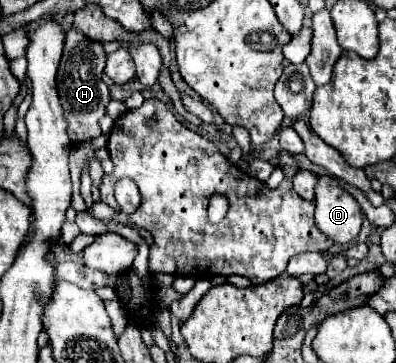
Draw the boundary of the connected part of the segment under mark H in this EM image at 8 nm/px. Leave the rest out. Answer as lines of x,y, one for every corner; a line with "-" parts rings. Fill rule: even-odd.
74,29
66,33
64,55
60,61
60,71
58,71
58,91
64,105
64,115
70,123
70,139
74,143
90,141
102,135
98,121
100,117
104,117
106,103
110,101
110,91
106,83
102,81
104,63
106,63
106,53
102,49
102,43
94,43

